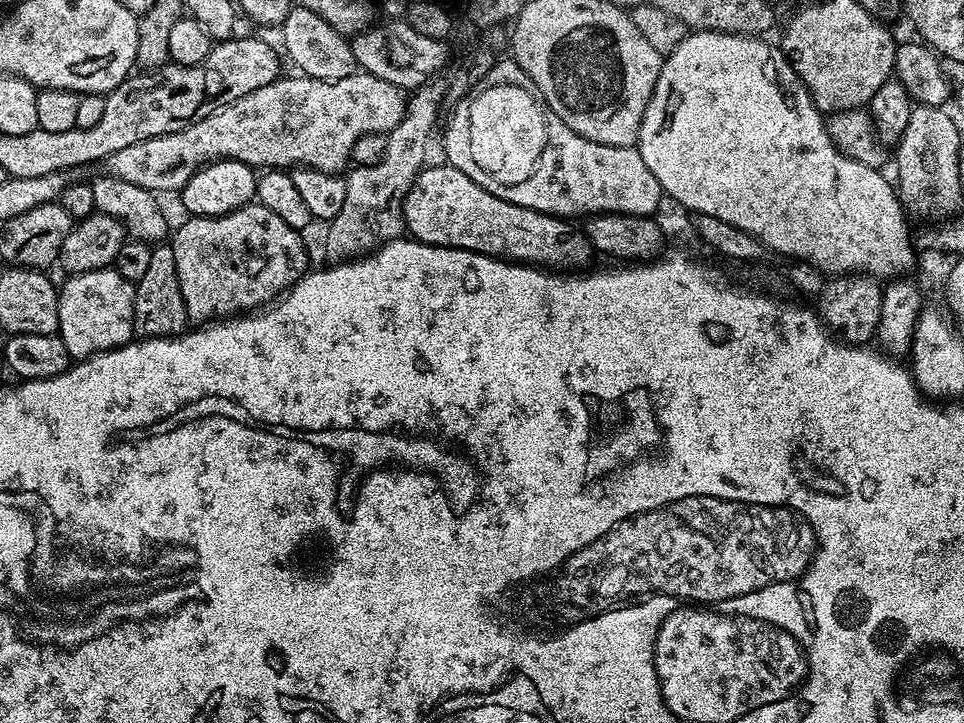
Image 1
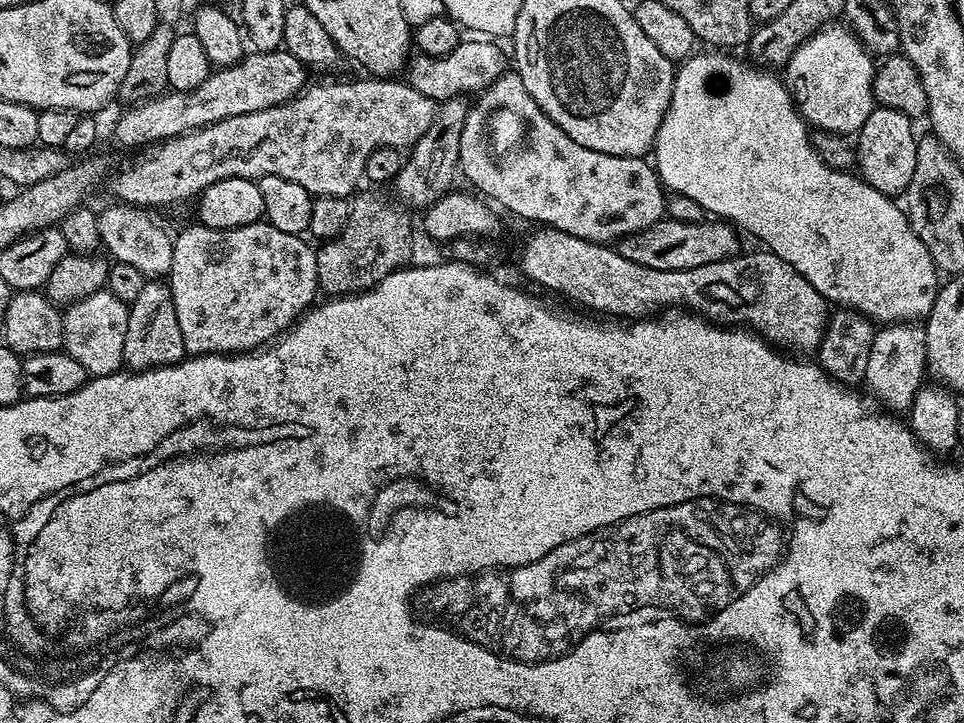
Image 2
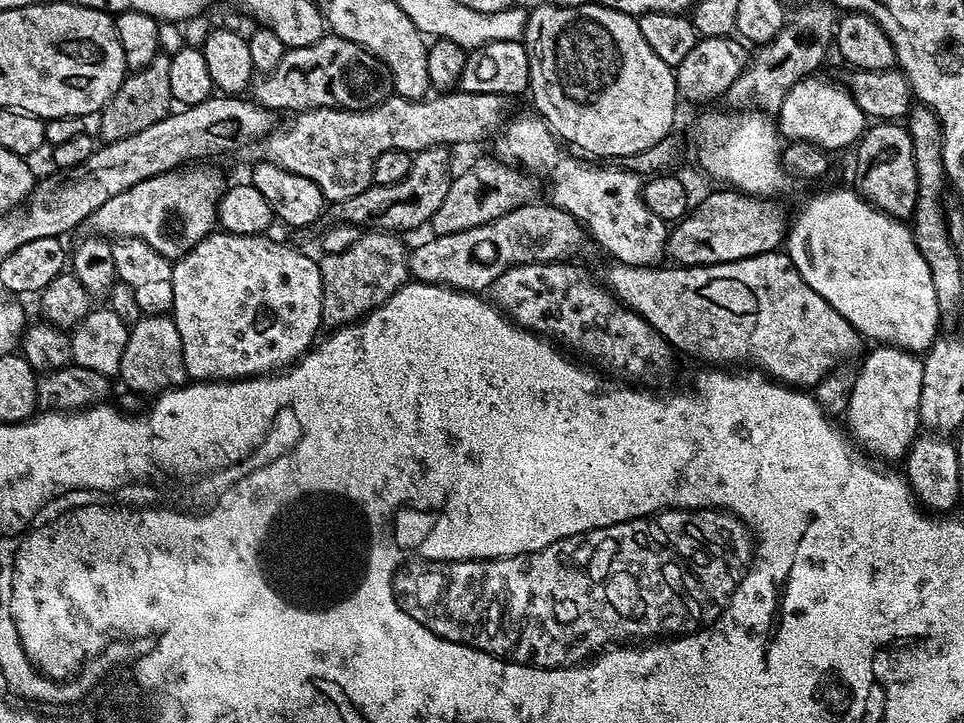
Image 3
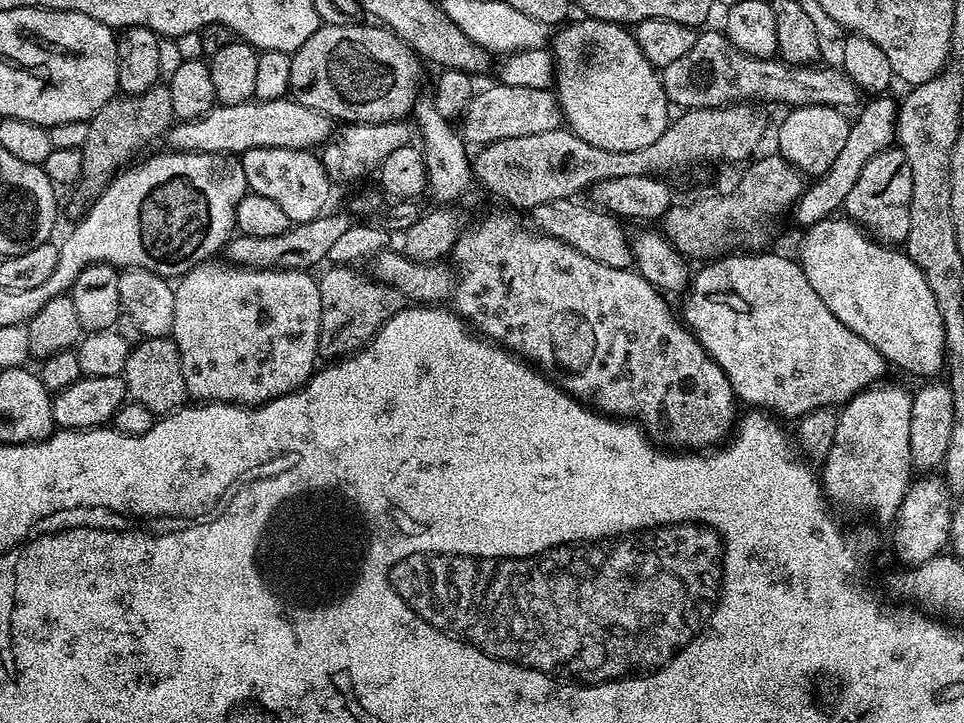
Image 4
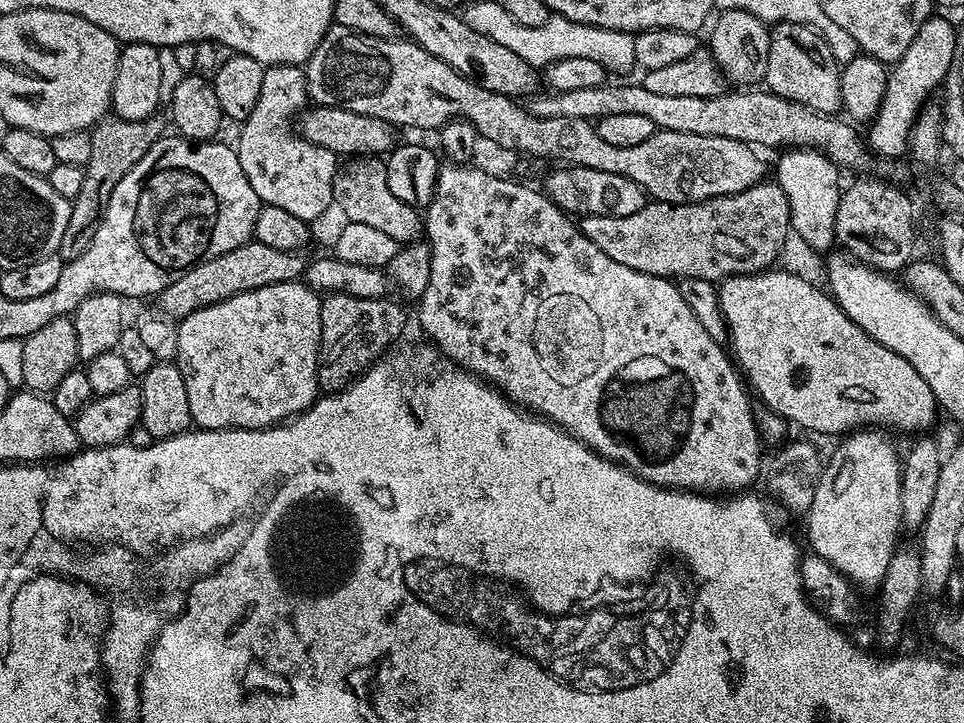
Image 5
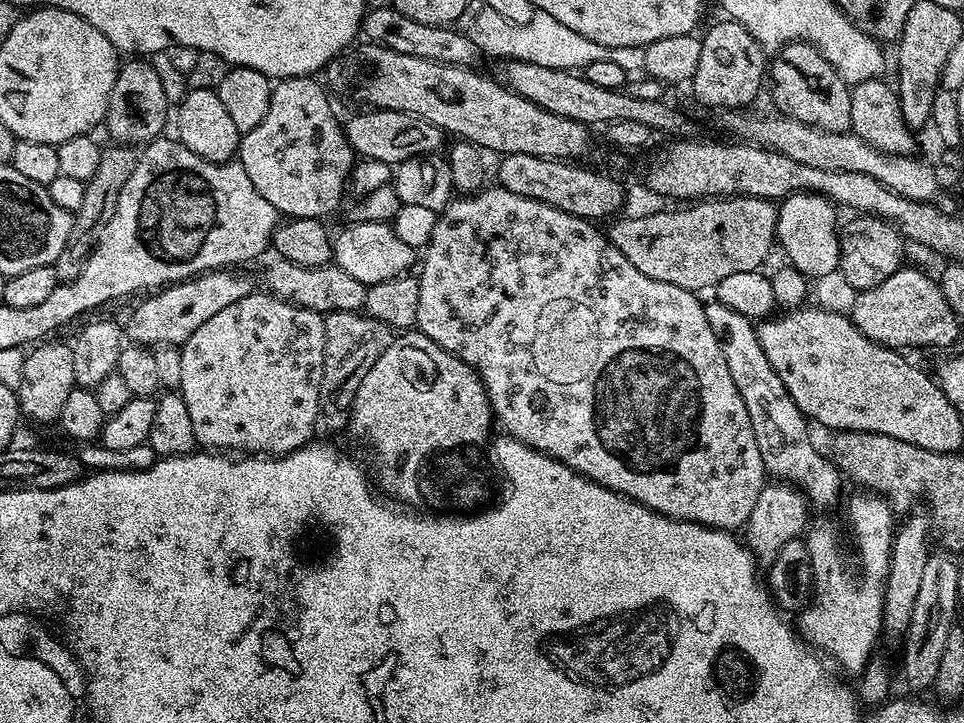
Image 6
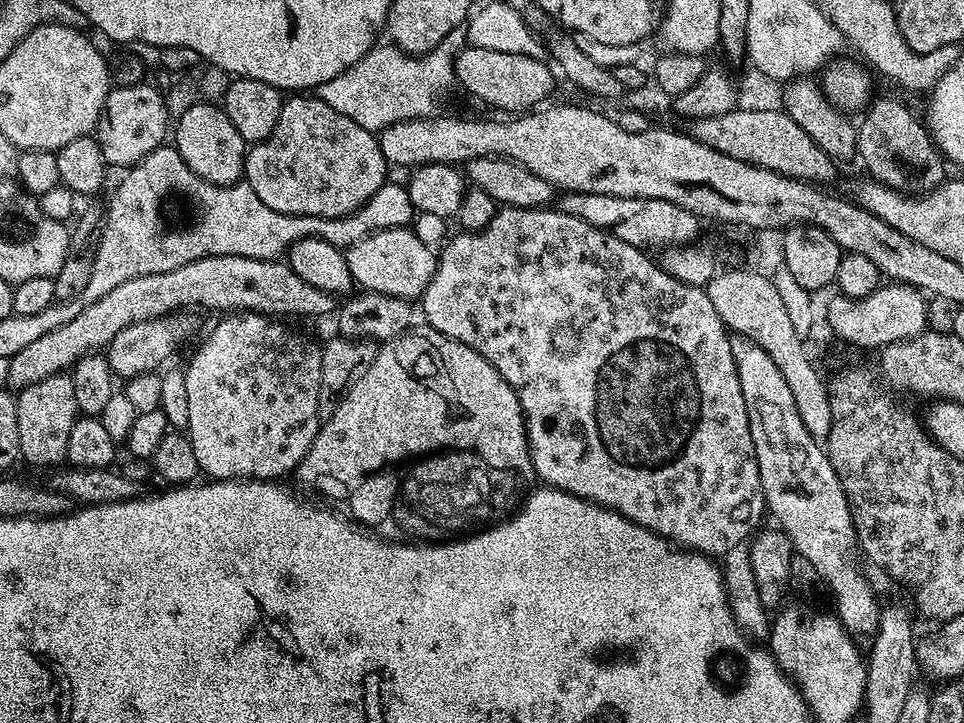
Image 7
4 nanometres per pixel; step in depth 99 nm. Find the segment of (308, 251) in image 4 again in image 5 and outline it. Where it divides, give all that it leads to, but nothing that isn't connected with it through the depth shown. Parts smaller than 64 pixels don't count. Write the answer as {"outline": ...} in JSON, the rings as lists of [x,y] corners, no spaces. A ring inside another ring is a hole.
{"outline":[[[253,238],[226,254],[218,254],[218,258],[203,260],[201,264],[194,266],[194,270],[182,274],[178,282],[166,286],[166,290],[158,296],[159,311],[172,318],[183,318],[194,310],[217,304],[239,292],[258,290],[262,286],[274,286],[287,280],[300,280],[306,267],[305,257],[302,257],[300,252],[262,246],[262,242]]]}

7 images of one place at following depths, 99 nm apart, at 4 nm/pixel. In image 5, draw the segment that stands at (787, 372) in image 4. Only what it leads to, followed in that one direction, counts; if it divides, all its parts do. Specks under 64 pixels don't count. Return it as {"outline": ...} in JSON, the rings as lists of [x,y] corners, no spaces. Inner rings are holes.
{"outline":[[[765,270],[762,272],[753,272],[746,276],[729,276],[727,280],[719,285],[720,309],[724,315],[724,320],[728,323],[728,340],[731,355],[735,363],[742,371],[742,376],[750,385],[751,391],[760,395],[760,402],[763,407],[772,412],[776,412],[783,420],[796,424],[800,428],[805,428],[808,432],[821,432],[824,436],[836,436],[847,434],[857,430],[891,430],[896,432],[916,432],[912,434],[924,434],[929,431],[928,427],[936,420],[938,405],[930,386],[926,386],[926,378],[906,362],[904,354],[894,354],[892,348],[882,346],[880,339],[870,338],[862,326],[858,326],[848,315],[837,306],[835,300],[823,287],[815,288],[808,280],[803,280],[800,276],[795,276],[792,272],[776,272],[777,270]]]}

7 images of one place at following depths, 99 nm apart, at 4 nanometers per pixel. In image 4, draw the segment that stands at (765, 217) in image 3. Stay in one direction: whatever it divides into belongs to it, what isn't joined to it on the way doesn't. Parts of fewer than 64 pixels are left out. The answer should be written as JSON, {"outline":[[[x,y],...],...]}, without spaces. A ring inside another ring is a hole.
{"outline":[[[880,94],[875,98],[869,99],[872,100],[860,113],[857,114],[856,120],[851,121],[848,133],[846,134],[846,142],[842,146],[842,151],[838,153],[838,158],[834,158],[834,162],[830,166],[830,170],[824,173],[823,176],[813,179],[811,183],[805,187],[804,192],[796,200],[794,207],[791,209],[790,216],[793,216],[798,223],[801,224],[801,229],[807,230],[816,224],[819,220],[827,220],[833,215],[832,212],[837,208],[837,210],[843,209],[844,199],[850,193],[850,190],[854,187],[854,182],[857,181],[858,176],[862,172],[862,168],[866,166],[868,162],[875,155],[882,151],[886,151],[888,148],[893,147],[896,137],[896,113],[897,113],[897,101],[894,99],[891,100],[891,95]]]}

